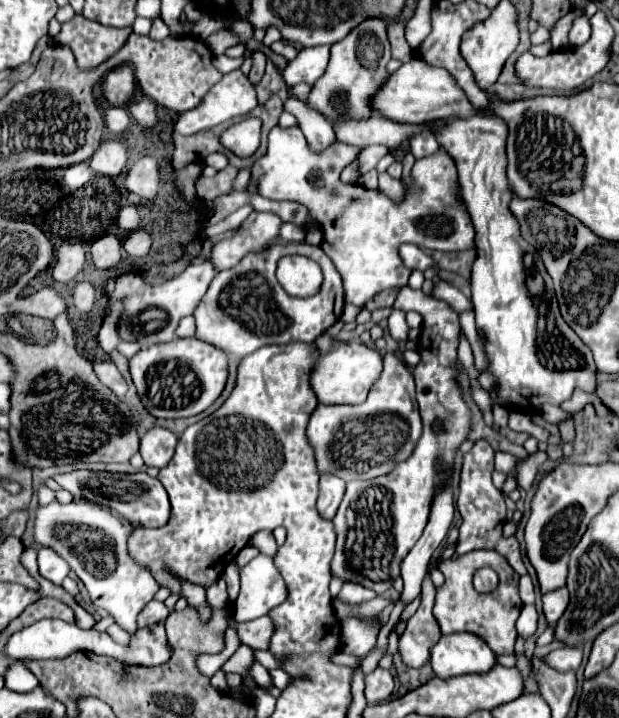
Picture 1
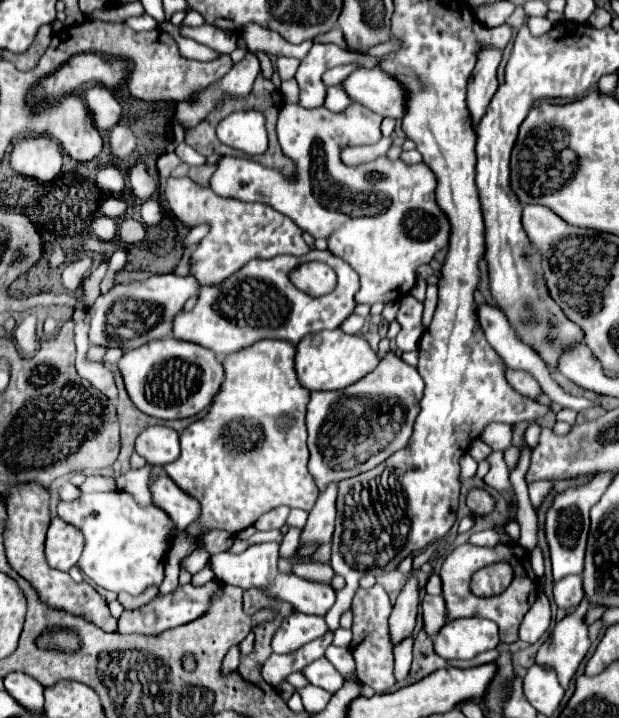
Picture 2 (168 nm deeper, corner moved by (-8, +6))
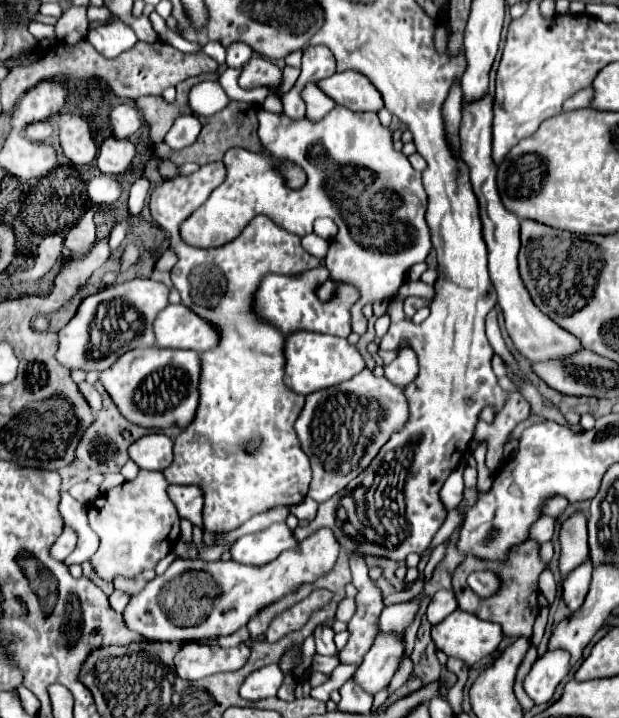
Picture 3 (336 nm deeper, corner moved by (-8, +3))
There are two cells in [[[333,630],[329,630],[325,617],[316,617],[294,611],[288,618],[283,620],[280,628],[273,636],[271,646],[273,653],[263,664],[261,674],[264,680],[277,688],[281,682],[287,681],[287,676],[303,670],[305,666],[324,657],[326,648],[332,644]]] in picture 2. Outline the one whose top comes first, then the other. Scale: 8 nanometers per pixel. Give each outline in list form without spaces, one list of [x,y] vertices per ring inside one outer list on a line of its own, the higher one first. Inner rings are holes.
[[[294,611],[283,620],[273,636],[271,646],[275,654],[295,652],[304,644],[312,642],[328,631],[325,617],[316,617]]]
[[[328,630],[318,638],[301,646],[295,652],[288,654],[272,653],[263,664],[261,674],[264,680],[277,688],[281,682],[287,681],[287,676],[303,670],[305,666],[324,657],[326,648],[332,644],[333,630]]]

